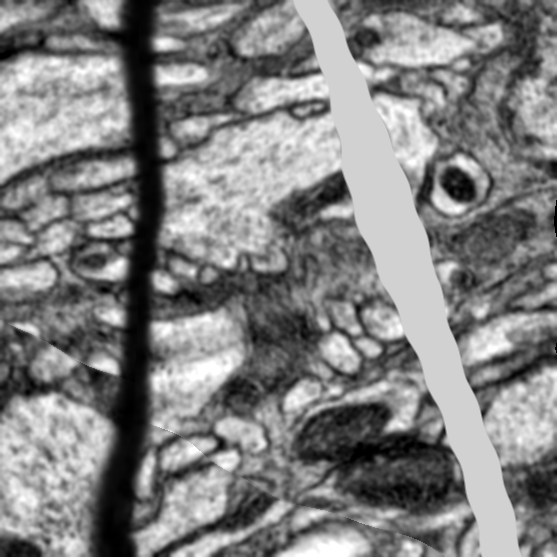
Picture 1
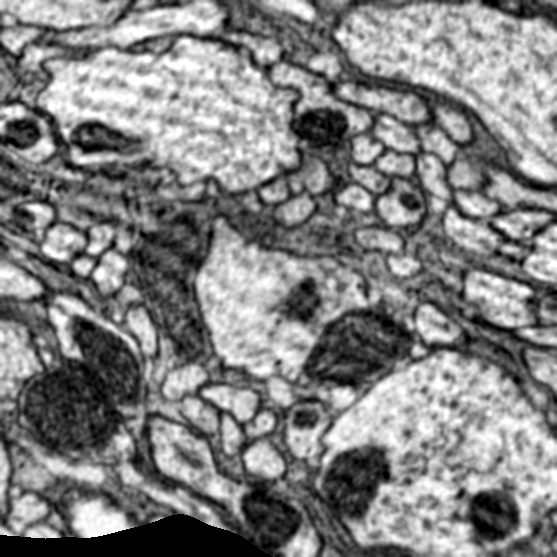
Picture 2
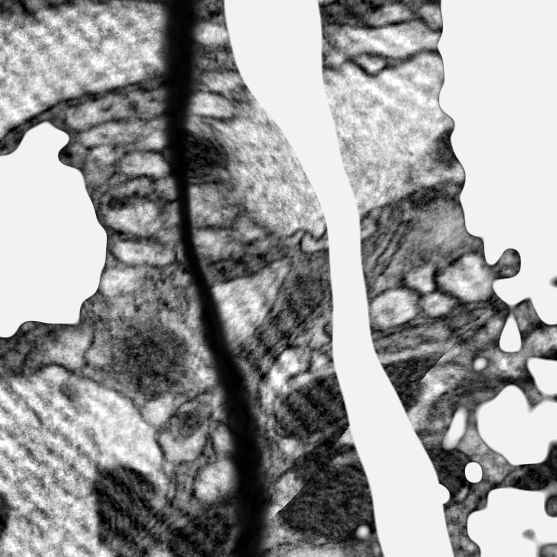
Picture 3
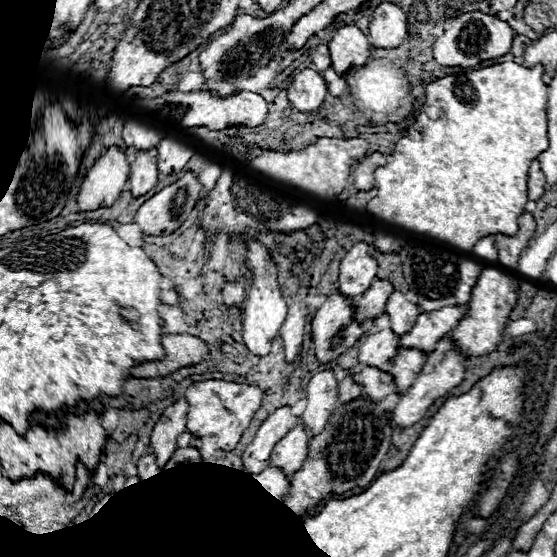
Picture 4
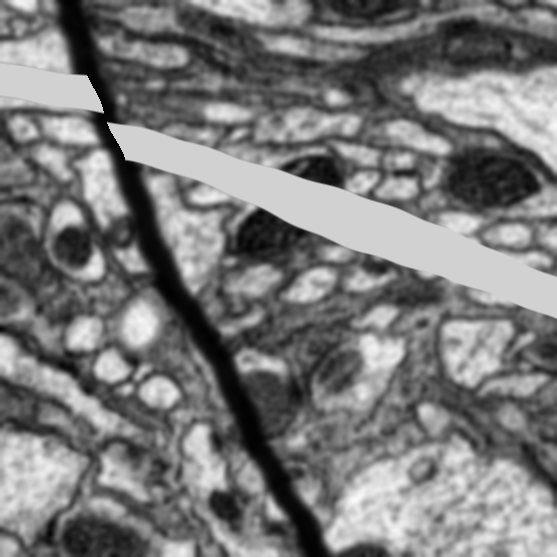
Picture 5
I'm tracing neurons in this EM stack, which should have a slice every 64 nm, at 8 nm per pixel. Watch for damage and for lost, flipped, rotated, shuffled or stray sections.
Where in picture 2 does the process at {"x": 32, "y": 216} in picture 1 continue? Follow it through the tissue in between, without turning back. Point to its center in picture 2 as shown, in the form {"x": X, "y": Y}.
{"x": 433, "y": 139}

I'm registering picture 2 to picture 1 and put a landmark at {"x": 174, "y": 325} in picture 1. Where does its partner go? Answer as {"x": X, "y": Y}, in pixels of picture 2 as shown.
{"x": 286, "y": 264}

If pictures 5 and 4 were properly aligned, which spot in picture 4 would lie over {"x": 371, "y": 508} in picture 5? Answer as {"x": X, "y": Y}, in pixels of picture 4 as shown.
{"x": 115, "y": 270}

